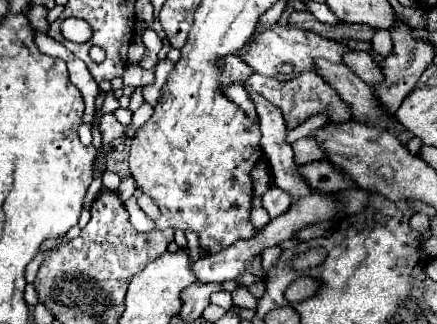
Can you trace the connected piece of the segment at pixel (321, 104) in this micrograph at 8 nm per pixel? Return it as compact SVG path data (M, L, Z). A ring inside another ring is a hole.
M304 72L298 78L288 80L288 82L280 82L276 78L254 74L254 78L252 78L252 82L248 82L248 86L252 86L252 90L260 92L268 102L272 102L274 106L278 106L282 110L288 128L296 128L298 124L306 122L312 114L318 114L318 112L328 112L332 122L346 122L352 118L350 108L344 102L340 102L340 96L336 94L336 90L332 90L332 86L328 86L316 72Z

